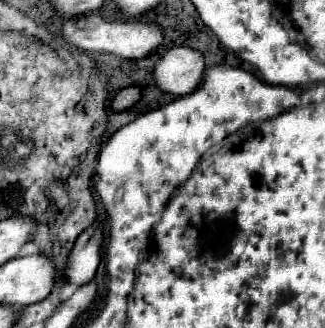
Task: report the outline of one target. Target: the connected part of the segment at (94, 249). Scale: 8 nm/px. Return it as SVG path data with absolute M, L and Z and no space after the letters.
M97 223L77 237L71 253L67 255L67 263L63 271L63 277L67 283L81 287L93 279L99 265L101 239L103 239L103 233Z

